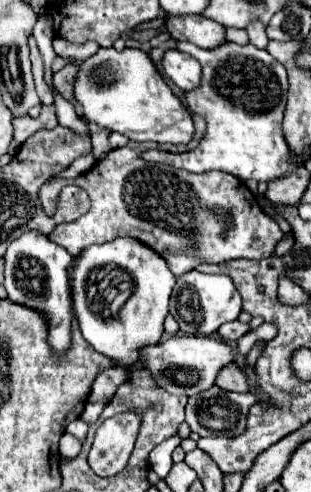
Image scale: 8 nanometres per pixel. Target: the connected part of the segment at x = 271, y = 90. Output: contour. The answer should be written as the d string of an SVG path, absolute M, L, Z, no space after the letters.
M178 42L176 48L196 58L202 66L202 84L186 92L186 104L192 112L200 114L206 120L206 134L194 150L186 154L166 154L164 164L170 164L174 168L184 168L196 174L206 170L222 170L240 180L256 180L256 182L270 182L292 170L294 162L282 134L282 114L286 108L286 94L288 94L286 68L278 60L274 60L266 50L260 50L254 44L240 46L236 42L224 42L216 48L206 50L192 42Z

